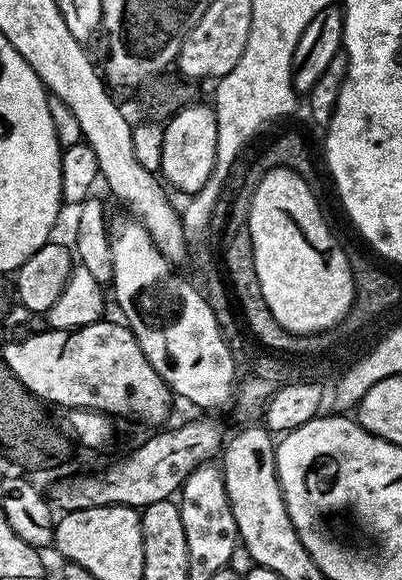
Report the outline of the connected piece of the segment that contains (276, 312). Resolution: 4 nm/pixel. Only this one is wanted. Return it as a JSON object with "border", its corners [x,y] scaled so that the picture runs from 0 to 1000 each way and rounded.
{"border":[[[679,290],[664,293],[654,303],[659,305],[639,316],[637,328],[627,333],[627,348],[617,353],[617,376],[612,376],[612,386],[627,407],[627,424],[632,426],[632,460],[642,467],[642,488],[652,488],[652,516],[662,516],[662,529],[672,529],[682,550],[692,550],[692,557],[701,557],[701,564],[714,574],[764,576],[833,569],[836,559],[853,547],[863,548],[873,541],[886,517],[886,479],[876,469],[868,438],[856,438],[853,426],[836,422],[836,409],[826,403],[826,395],[816,390],[816,381],[806,376],[794,350],[786,348],[781,326],[766,321],[736,295],[711,290]]]}

